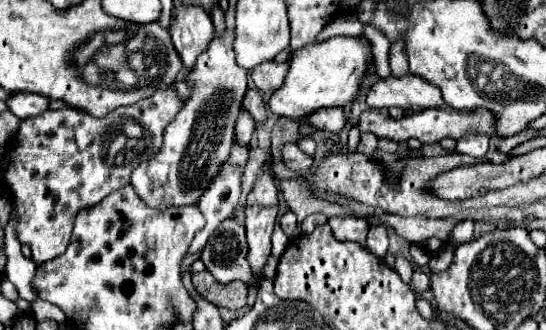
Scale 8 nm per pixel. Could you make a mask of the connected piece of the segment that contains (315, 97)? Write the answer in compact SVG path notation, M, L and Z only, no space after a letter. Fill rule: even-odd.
M332 37L324 43L312 43L300 51L294 51L282 87L276 89L268 101L270 111L286 119L300 121L324 107L344 107L360 93L358 81L366 75L368 55L370 41L366 37Z

